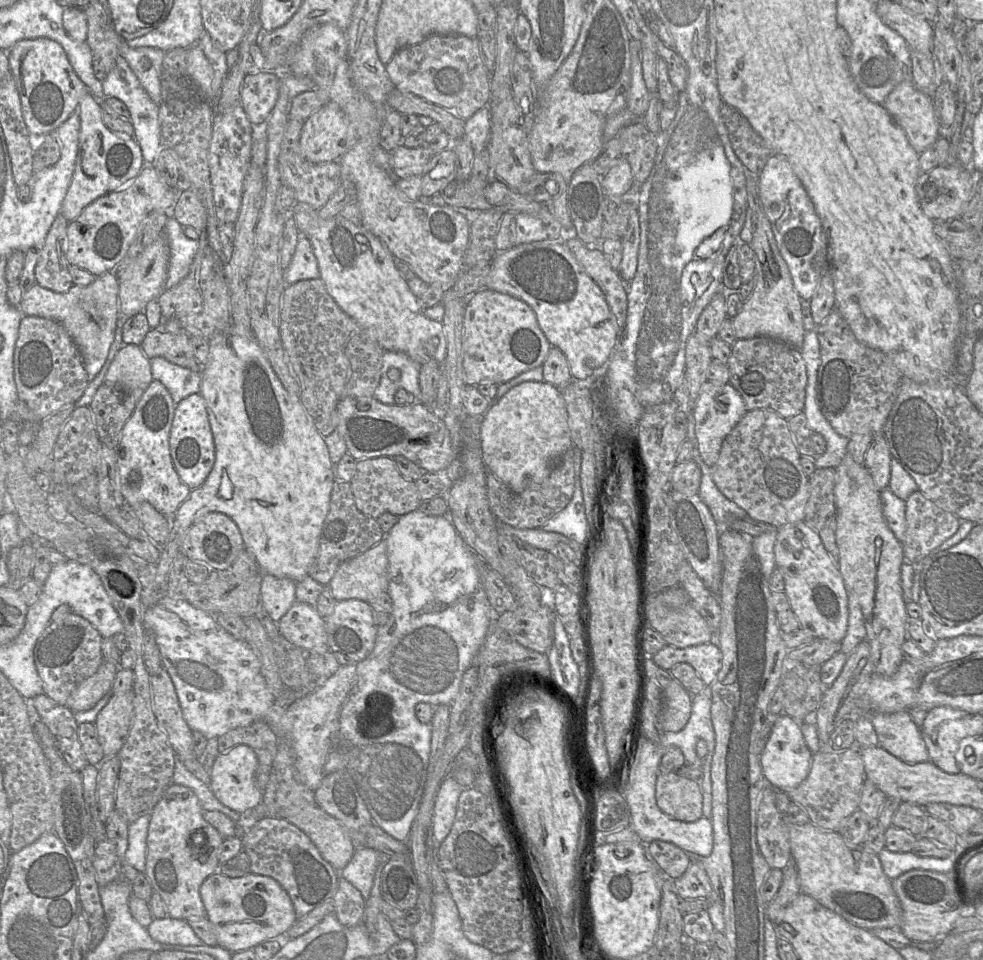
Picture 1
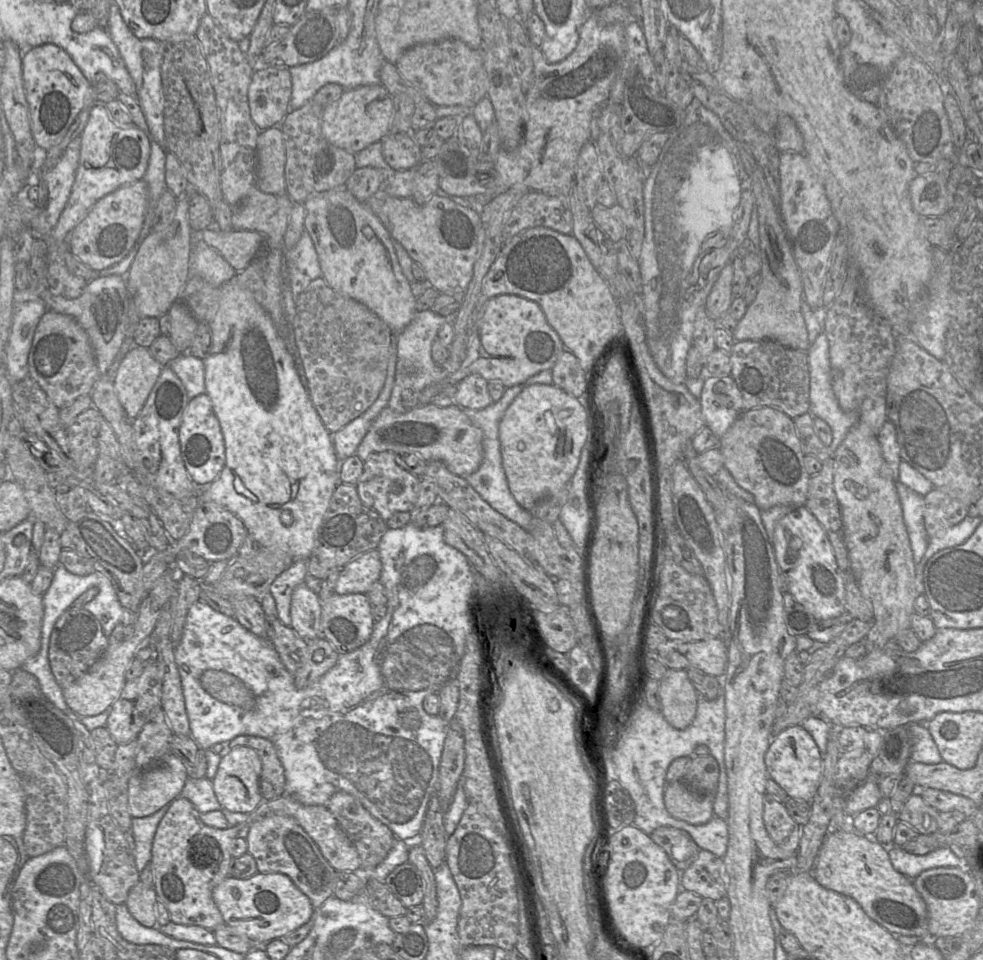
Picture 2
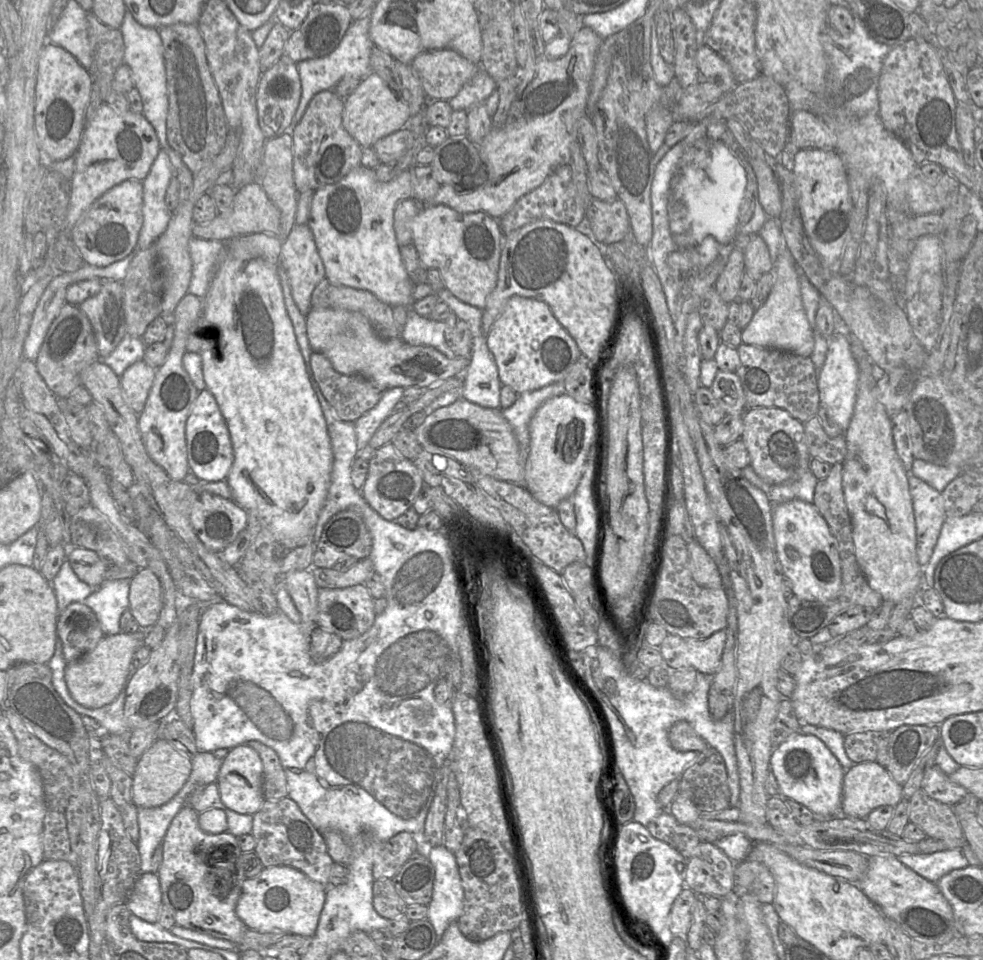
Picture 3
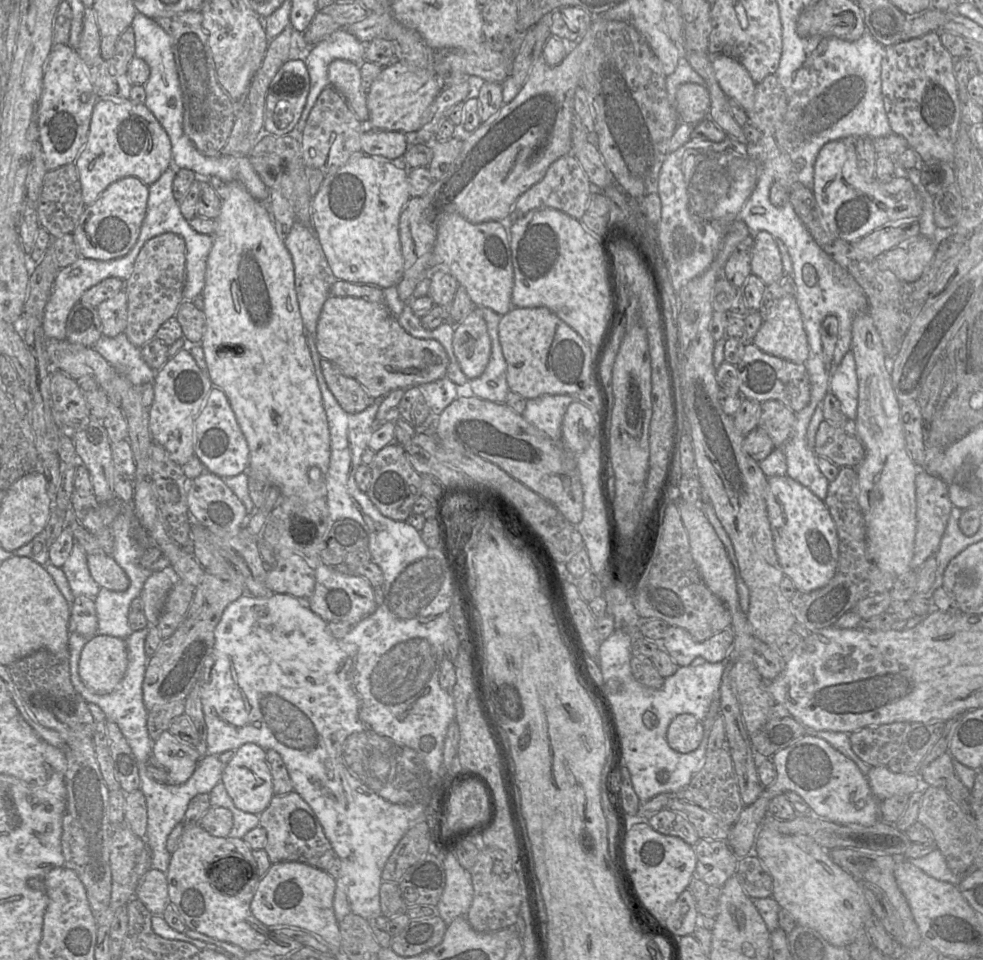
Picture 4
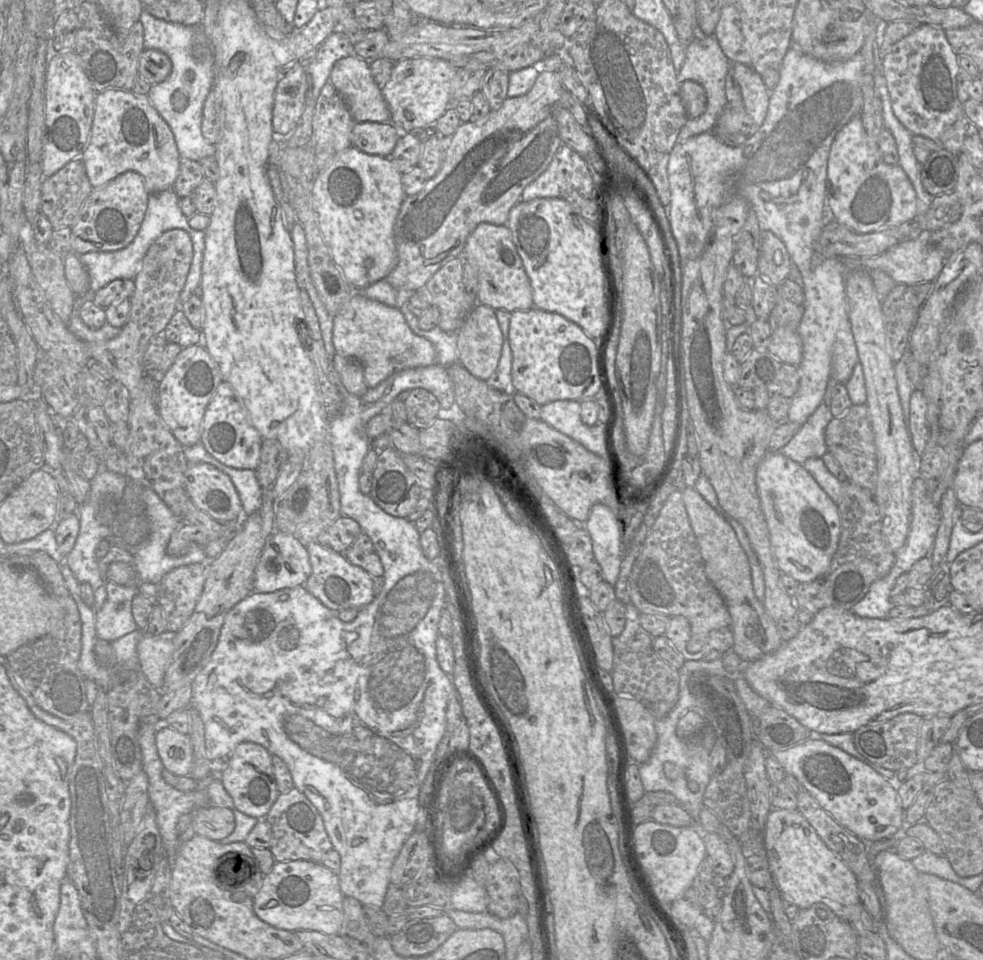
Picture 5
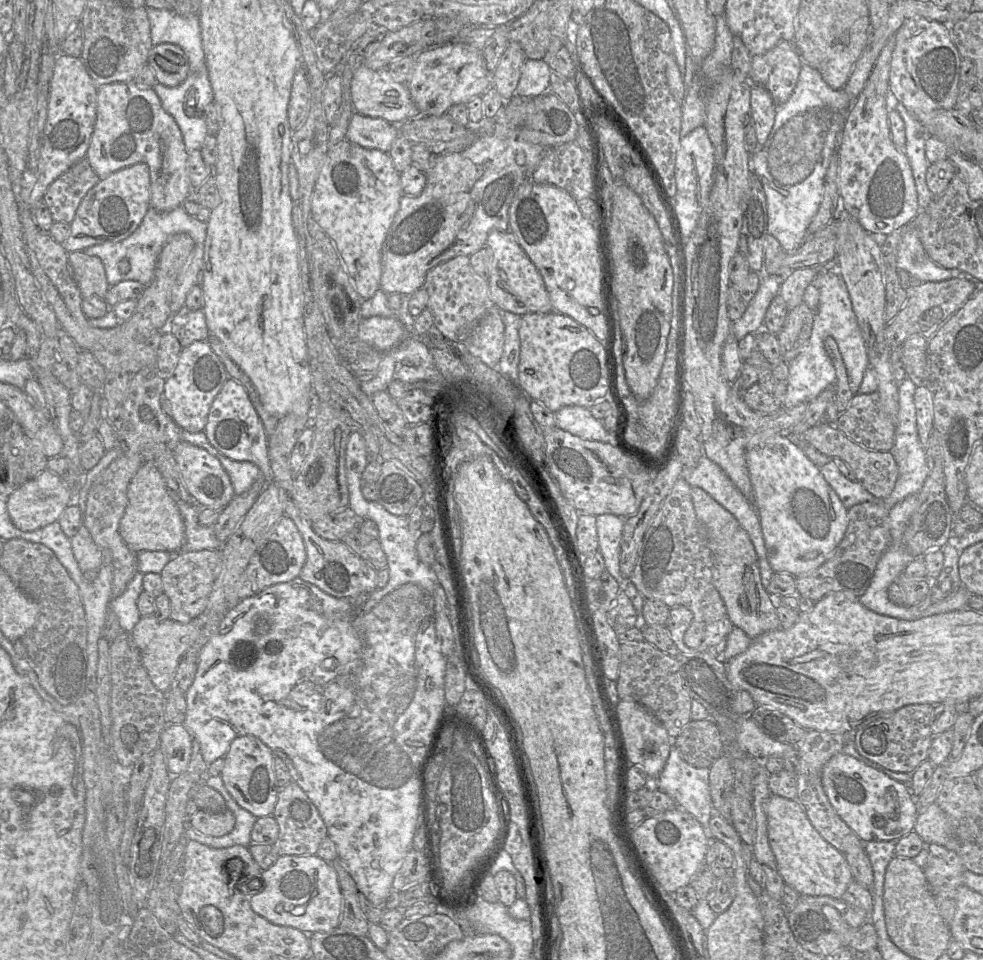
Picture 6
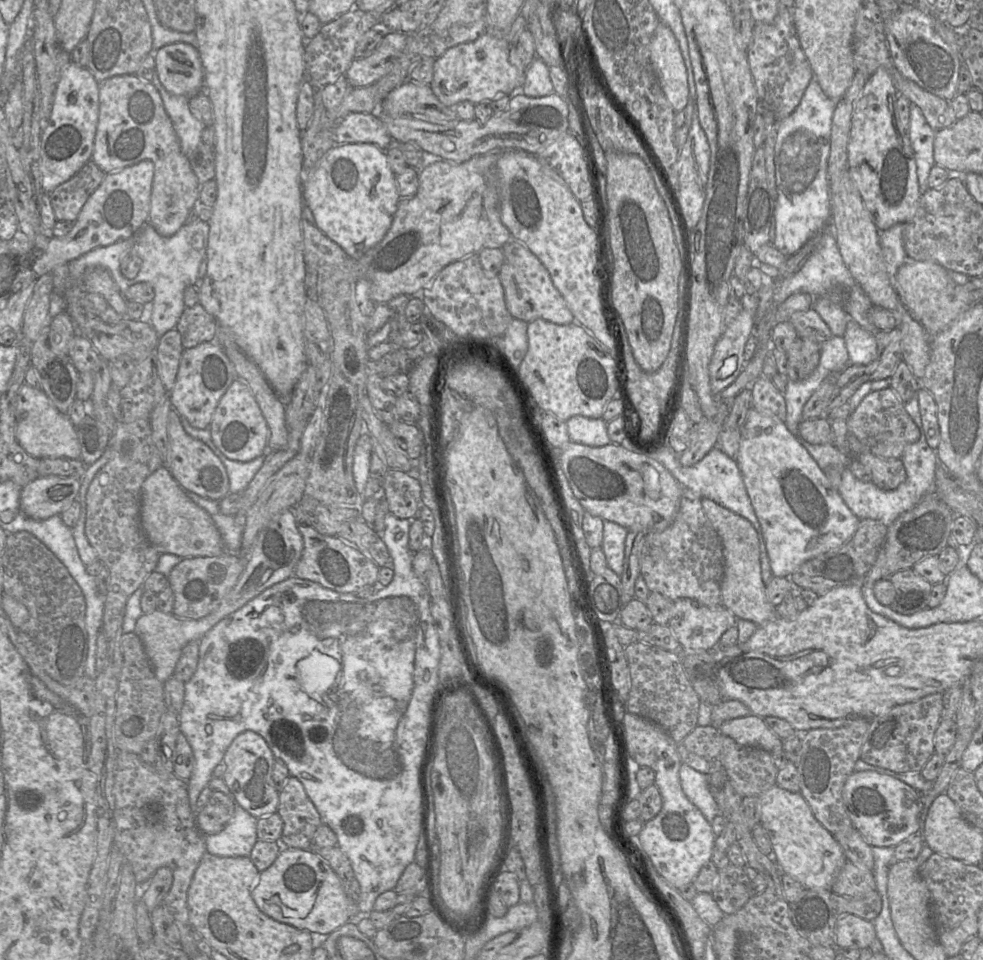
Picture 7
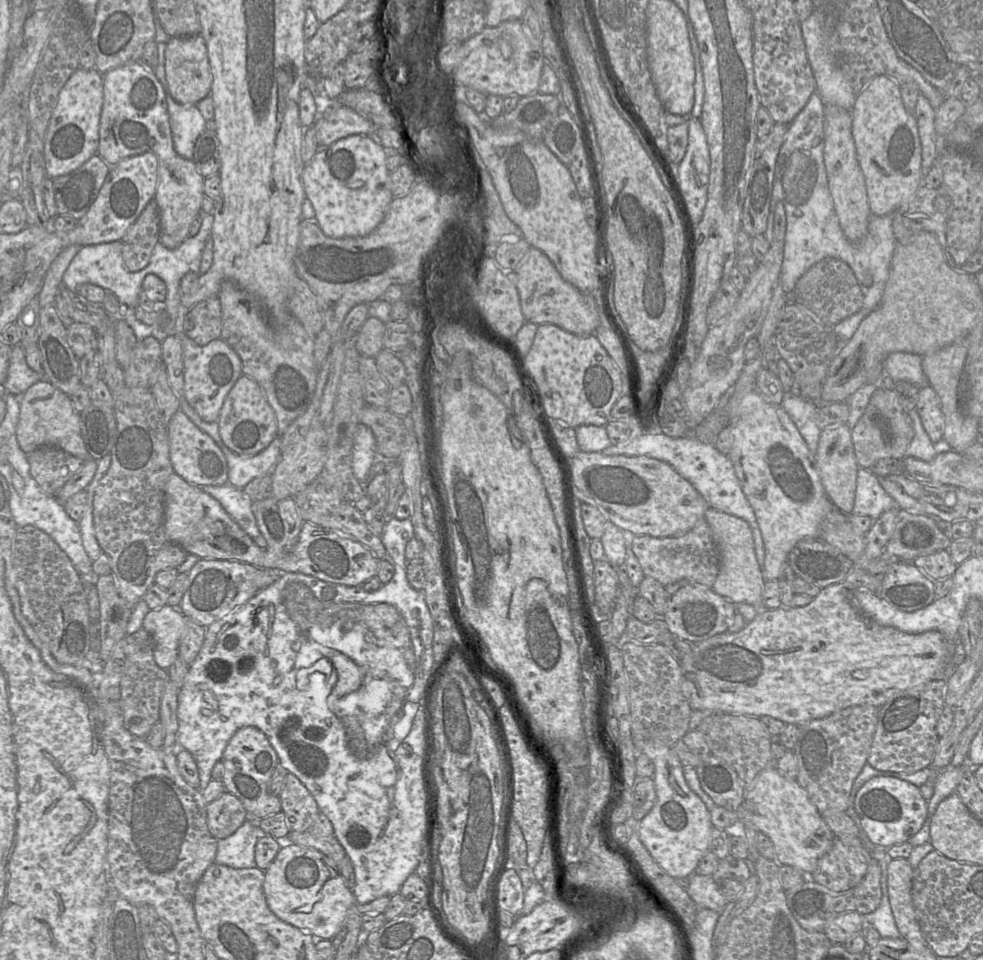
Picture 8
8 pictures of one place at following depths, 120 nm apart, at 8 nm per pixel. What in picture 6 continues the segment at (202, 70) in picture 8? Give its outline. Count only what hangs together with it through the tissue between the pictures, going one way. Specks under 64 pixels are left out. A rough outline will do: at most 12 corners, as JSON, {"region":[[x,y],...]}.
{"region":[[175,44],[151,47],[147,64],[156,83],[175,87],[189,63]]}

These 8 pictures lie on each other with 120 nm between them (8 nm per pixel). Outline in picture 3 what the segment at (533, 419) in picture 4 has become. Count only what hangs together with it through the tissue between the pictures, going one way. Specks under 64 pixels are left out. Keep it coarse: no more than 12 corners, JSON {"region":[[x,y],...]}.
{"region":[[563,381],[518,394],[501,409],[518,441],[523,466],[531,418],[546,400],[566,394]]}

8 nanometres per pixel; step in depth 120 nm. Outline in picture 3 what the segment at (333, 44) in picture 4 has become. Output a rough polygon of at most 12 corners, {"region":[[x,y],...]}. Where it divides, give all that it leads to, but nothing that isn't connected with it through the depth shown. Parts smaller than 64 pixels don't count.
{"region":[[371,11],[329,54],[298,63],[301,98],[290,126],[318,92],[371,72]]}

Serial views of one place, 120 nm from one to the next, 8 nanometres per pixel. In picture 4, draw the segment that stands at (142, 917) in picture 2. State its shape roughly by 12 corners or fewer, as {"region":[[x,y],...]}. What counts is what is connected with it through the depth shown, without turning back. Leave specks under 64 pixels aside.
{"region":[[149,869],[135,897],[152,915],[170,903],[166,874]]}

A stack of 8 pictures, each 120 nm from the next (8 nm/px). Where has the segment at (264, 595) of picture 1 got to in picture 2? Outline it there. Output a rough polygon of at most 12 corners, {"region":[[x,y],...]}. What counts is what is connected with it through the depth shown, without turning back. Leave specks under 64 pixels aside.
{"region":[[297,559],[269,587],[282,624],[291,627],[293,590],[304,583],[308,559]]}

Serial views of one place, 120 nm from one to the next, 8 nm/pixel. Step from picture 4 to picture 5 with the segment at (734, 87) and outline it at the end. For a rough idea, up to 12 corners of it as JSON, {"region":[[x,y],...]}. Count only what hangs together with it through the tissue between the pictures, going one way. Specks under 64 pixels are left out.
{"region":[[732,63],[747,114],[760,127],[770,91],[749,66]]}

